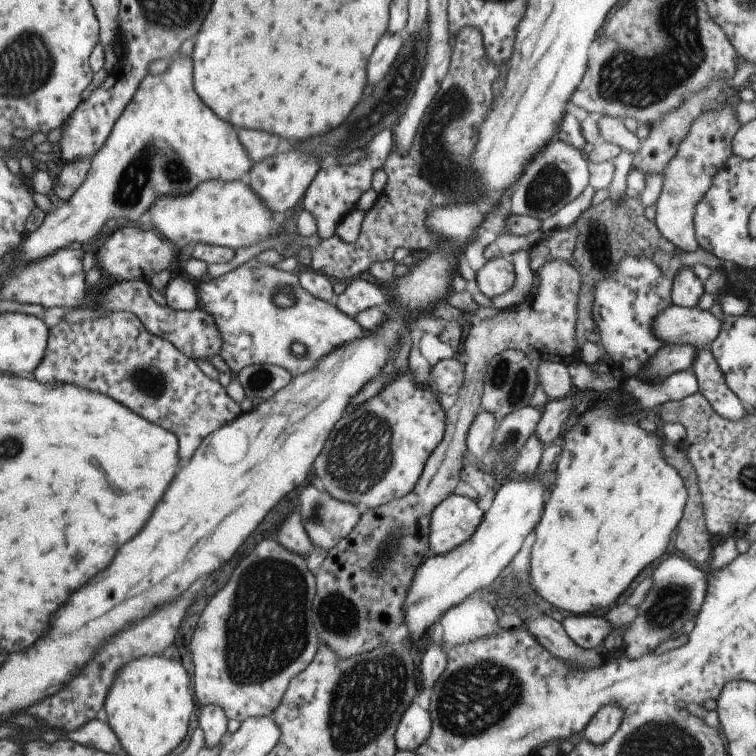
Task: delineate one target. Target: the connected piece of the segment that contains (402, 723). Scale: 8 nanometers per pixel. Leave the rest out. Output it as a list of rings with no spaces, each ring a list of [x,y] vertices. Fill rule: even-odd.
[[[417,703],[411,704],[403,711],[395,729],[393,738],[396,750],[412,751],[429,734],[431,721],[426,710]]]

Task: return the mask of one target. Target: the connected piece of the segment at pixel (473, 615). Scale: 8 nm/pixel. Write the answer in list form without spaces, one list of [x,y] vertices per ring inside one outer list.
[[[475,592],[439,619],[442,626],[440,646],[445,651],[503,630],[498,625],[499,612],[481,599]]]

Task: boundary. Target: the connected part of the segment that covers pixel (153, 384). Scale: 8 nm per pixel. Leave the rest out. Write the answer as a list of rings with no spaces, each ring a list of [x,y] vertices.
[[[127,311],[108,312],[81,322],[60,320],[48,329],[44,355],[31,376],[33,374],[41,384],[73,384],[89,392],[111,396],[117,404],[135,412],[143,420],[173,434],[179,442],[177,456],[181,460],[191,458],[191,452],[195,452],[195,446],[199,446],[205,436],[241,413],[238,404],[226,395],[225,389],[217,381],[203,375],[193,359],[185,356],[170,342],[147,332],[138,316]]]

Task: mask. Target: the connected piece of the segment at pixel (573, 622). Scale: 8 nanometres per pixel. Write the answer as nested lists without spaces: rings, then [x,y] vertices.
[[[565,616],[561,620],[561,628],[581,648],[595,648],[602,644],[605,637],[610,636],[611,631],[615,636],[619,636],[627,626],[625,624],[621,627],[613,627],[606,620],[591,616]]]

